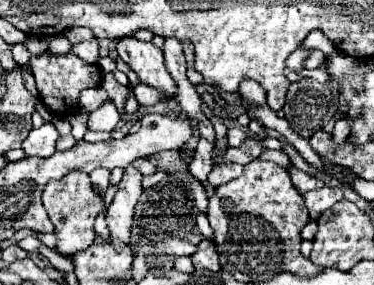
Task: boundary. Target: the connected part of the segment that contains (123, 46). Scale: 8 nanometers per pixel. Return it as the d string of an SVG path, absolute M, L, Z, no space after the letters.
M123 37L117 41L117 53L137 73L141 83L161 89L167 97L177 93L175 81L165 69L163 51L159 47L135 37Z

